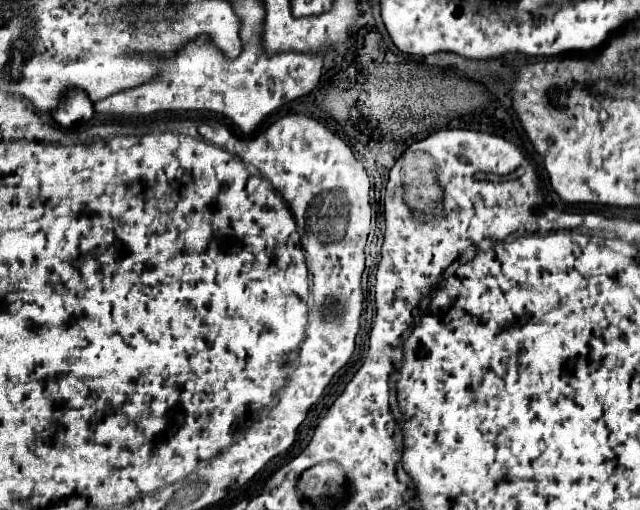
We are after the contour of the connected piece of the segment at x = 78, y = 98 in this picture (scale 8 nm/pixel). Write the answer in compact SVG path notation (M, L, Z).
M69 91L67 101L63 103L63 109L57 109L53 113L53 119L61 127L69 129L79 121L89 121L93 115L95 115L95 109L93 109L93 103L87 101L87 95L83 91Z

